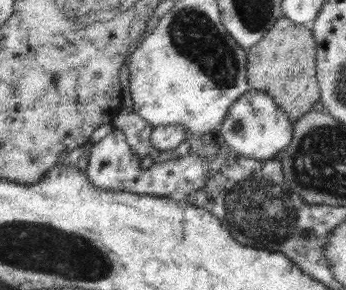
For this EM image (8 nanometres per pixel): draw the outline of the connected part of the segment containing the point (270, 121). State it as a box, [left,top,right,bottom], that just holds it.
[219,90,294,161]

